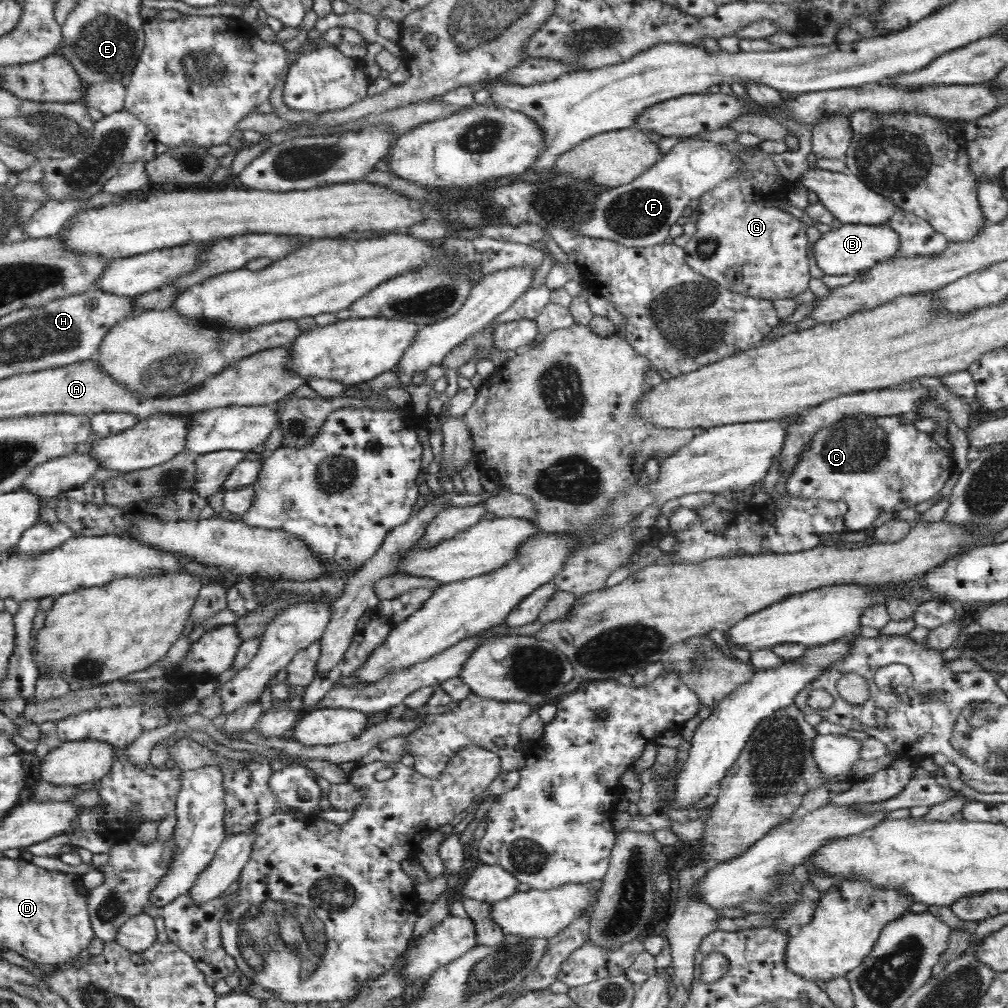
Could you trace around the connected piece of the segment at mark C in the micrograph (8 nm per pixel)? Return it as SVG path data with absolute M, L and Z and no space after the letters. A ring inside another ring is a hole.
M858 415L815 434L809 449L787 480L787 491L796 499L844 502L848 505L848 512L844 512L844 530L859 532L870 527L882 512L914 508L920 502L931 501L944 488L955 468L952 448L945 449L930 433L918 430L914 423L904 423L901 416Z

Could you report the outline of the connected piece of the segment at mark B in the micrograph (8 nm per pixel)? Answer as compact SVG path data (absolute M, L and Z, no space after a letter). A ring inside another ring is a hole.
M834 224L829 232L820 234L820 238L811 246L816 265L825 275L857 275L864 268L871 269L878 263L891 260L900 248L900 237L886 224Z

